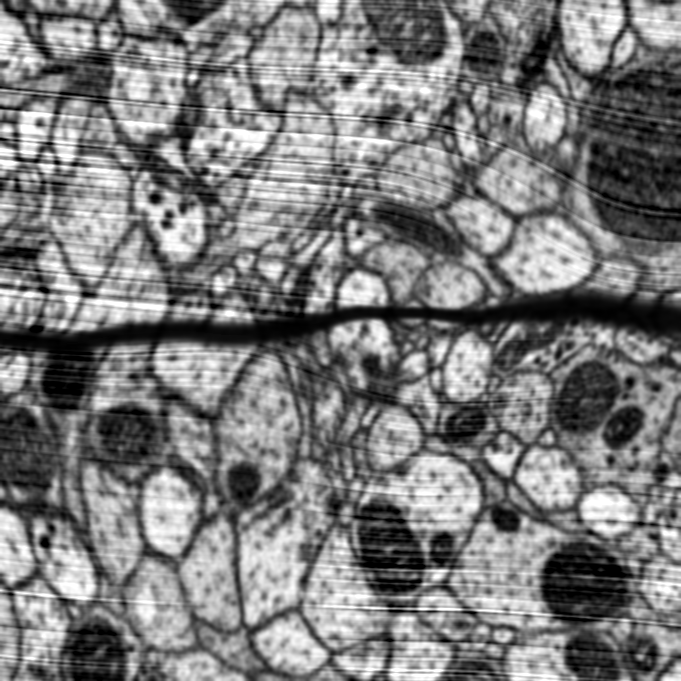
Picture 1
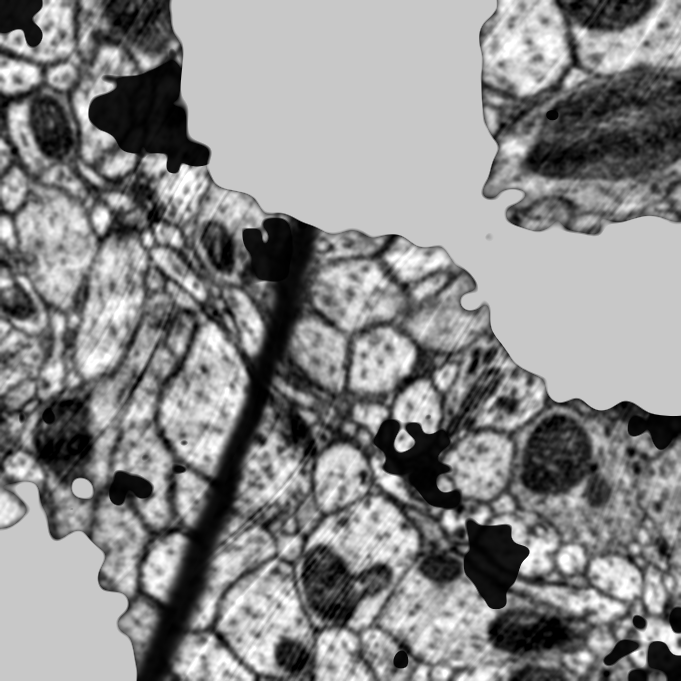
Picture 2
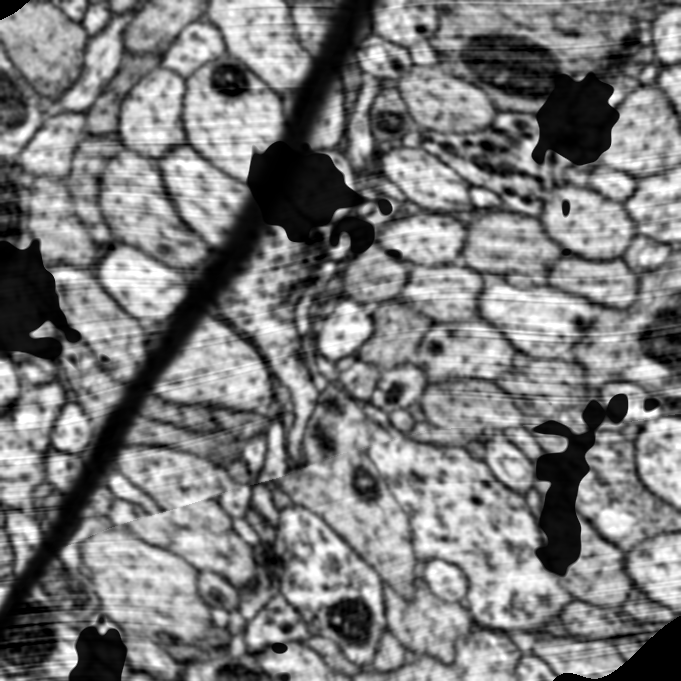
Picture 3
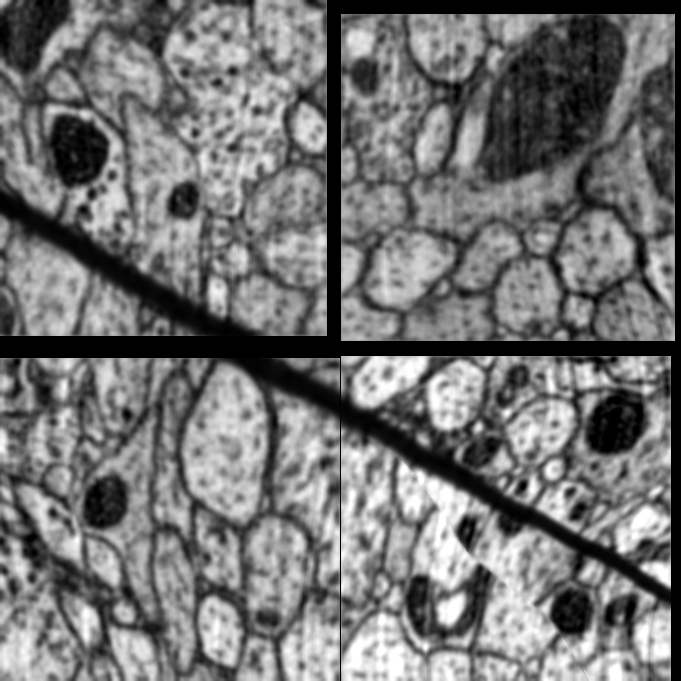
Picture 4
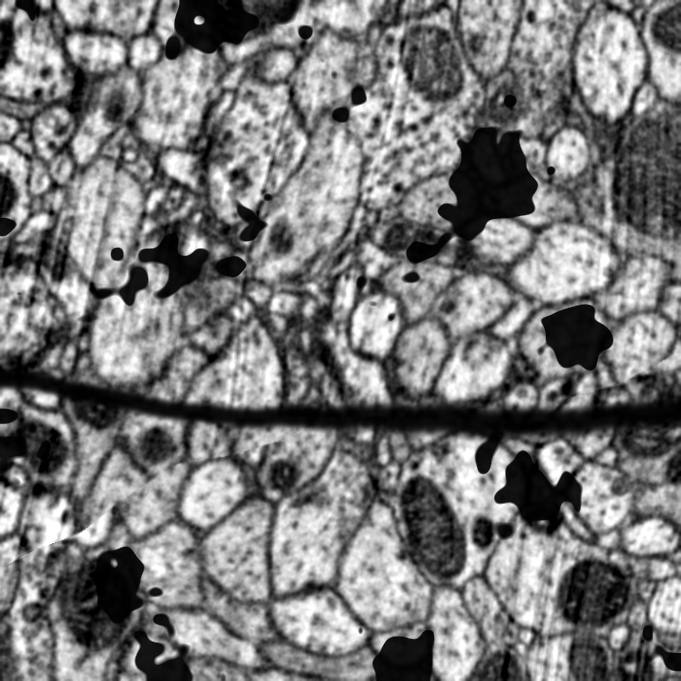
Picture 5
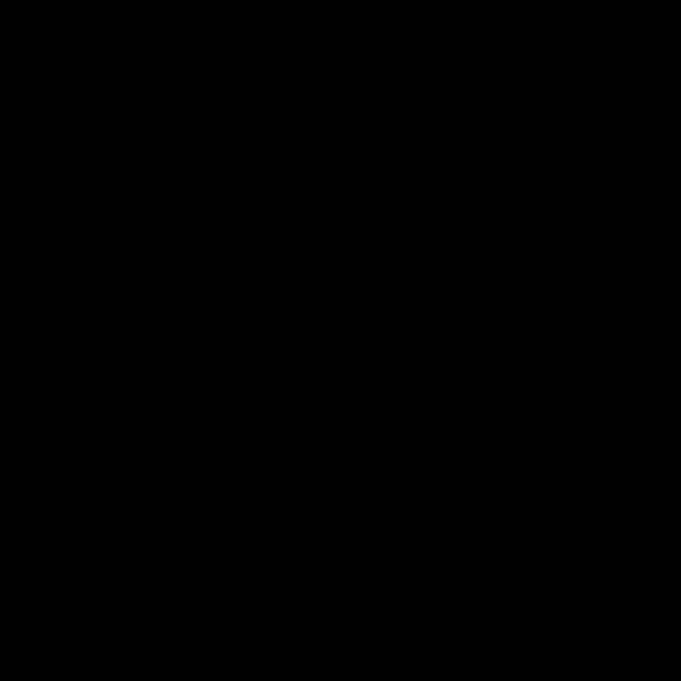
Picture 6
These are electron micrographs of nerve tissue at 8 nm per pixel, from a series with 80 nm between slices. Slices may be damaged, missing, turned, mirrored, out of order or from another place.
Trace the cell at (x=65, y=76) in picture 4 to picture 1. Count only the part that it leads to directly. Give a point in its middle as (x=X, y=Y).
(x=233, y=46)

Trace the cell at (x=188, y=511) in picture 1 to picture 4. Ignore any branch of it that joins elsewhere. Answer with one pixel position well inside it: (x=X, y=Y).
(x=220, y=627)

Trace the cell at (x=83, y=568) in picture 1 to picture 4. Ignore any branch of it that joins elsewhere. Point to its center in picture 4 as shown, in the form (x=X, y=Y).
(x=135, y=654)

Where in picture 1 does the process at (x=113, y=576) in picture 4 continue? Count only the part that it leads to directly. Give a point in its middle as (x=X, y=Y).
(x=9, y=372)

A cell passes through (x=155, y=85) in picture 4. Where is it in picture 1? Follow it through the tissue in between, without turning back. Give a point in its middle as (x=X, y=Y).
(x=282, y=60)

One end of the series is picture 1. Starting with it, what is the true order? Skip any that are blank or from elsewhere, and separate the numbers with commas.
1, 5, 2, 3, 4

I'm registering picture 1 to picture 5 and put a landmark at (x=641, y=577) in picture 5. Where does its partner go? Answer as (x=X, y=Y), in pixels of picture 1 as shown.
(x=625, y=559)

